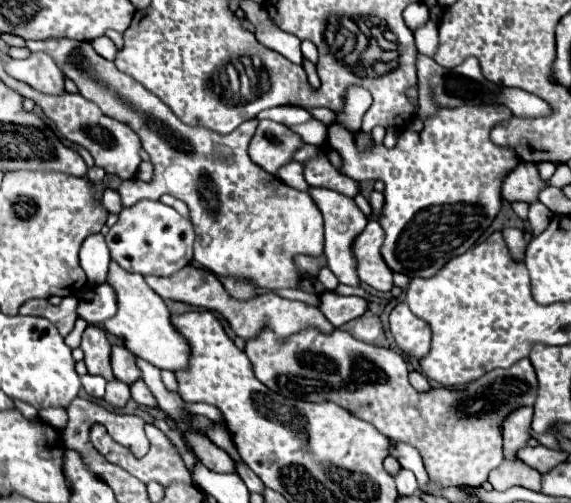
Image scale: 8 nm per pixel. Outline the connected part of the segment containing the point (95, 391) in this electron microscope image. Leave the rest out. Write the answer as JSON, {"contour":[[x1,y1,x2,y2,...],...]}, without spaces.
{"contour":[[85,374,81,376,81,386,85,388,85,392,91,396,91,398,103,398,105,396,105,380,101,380,101,376,91,376,91,374]]}

